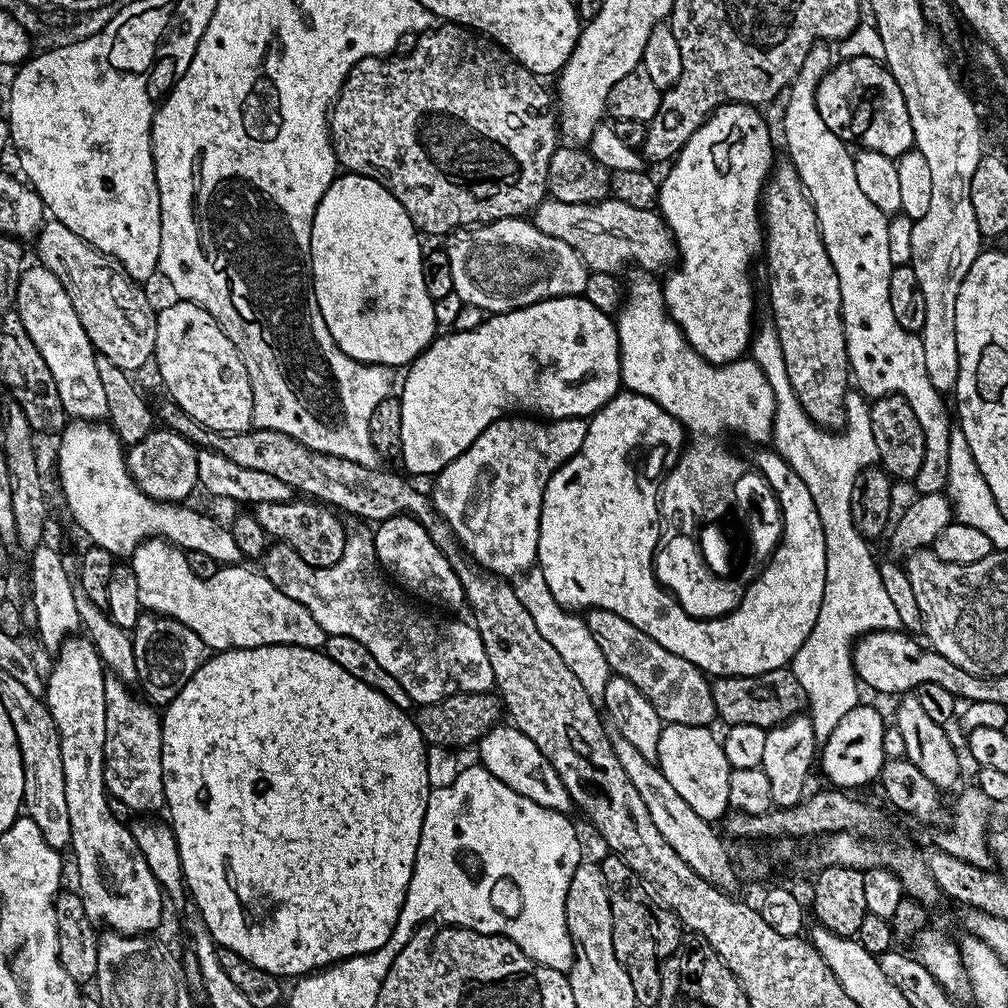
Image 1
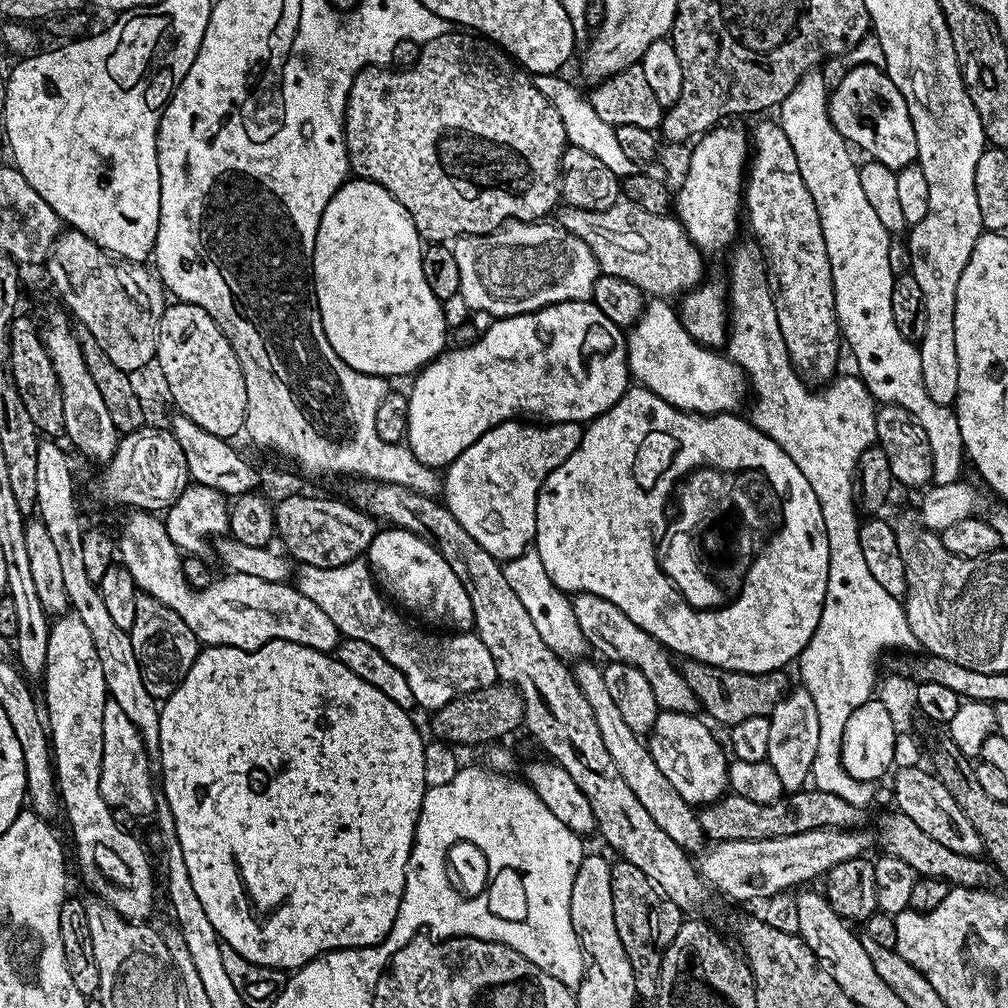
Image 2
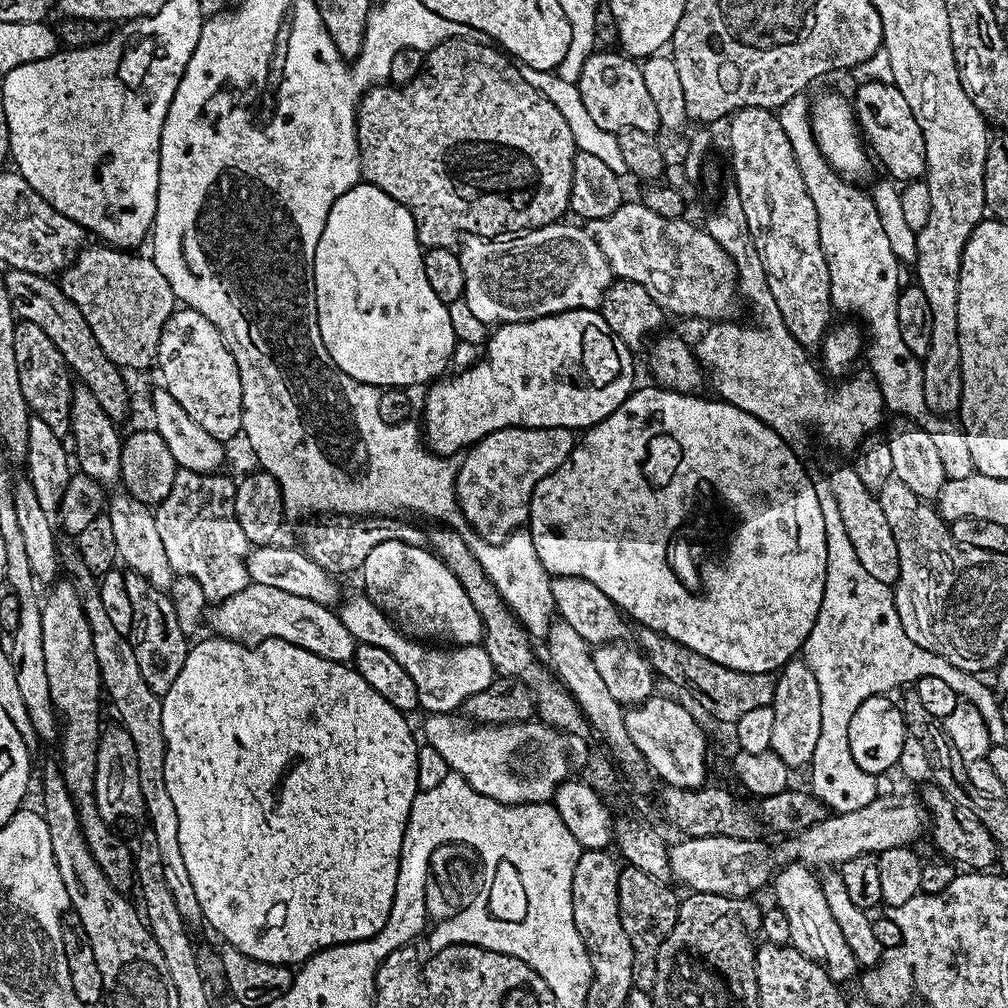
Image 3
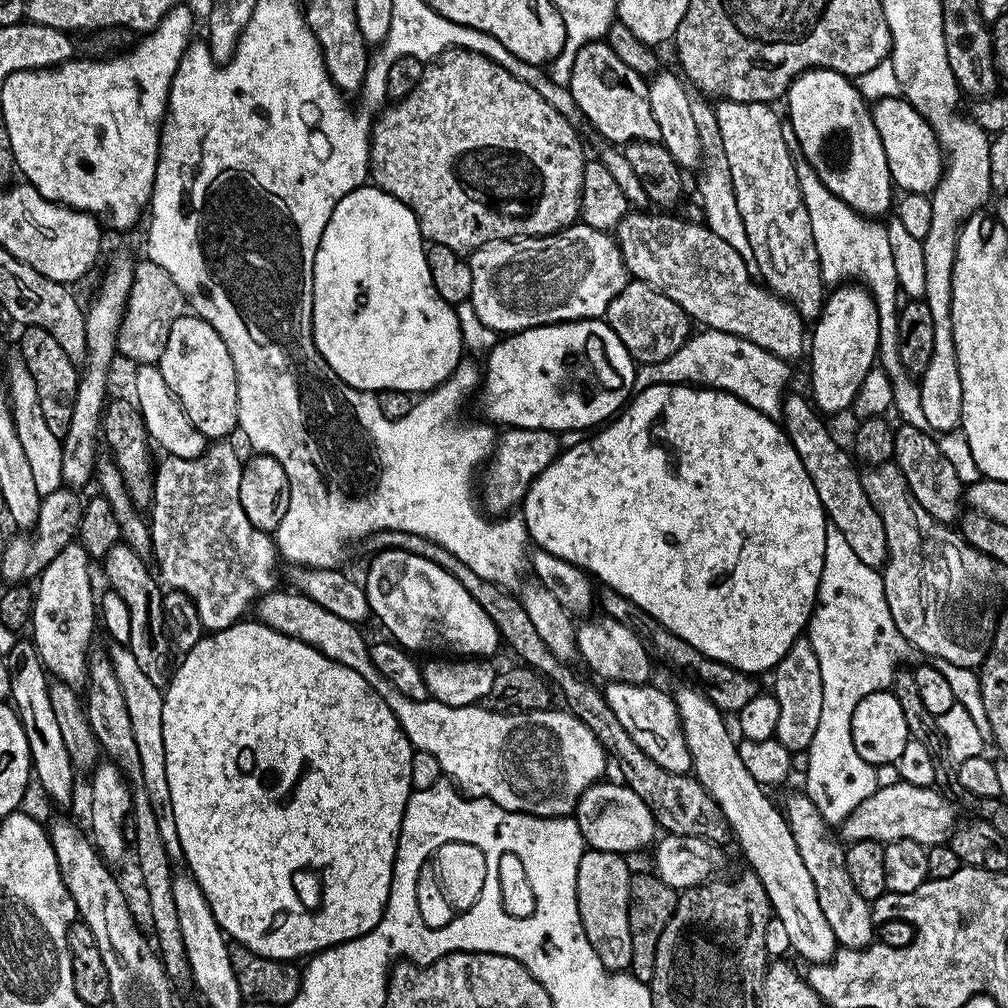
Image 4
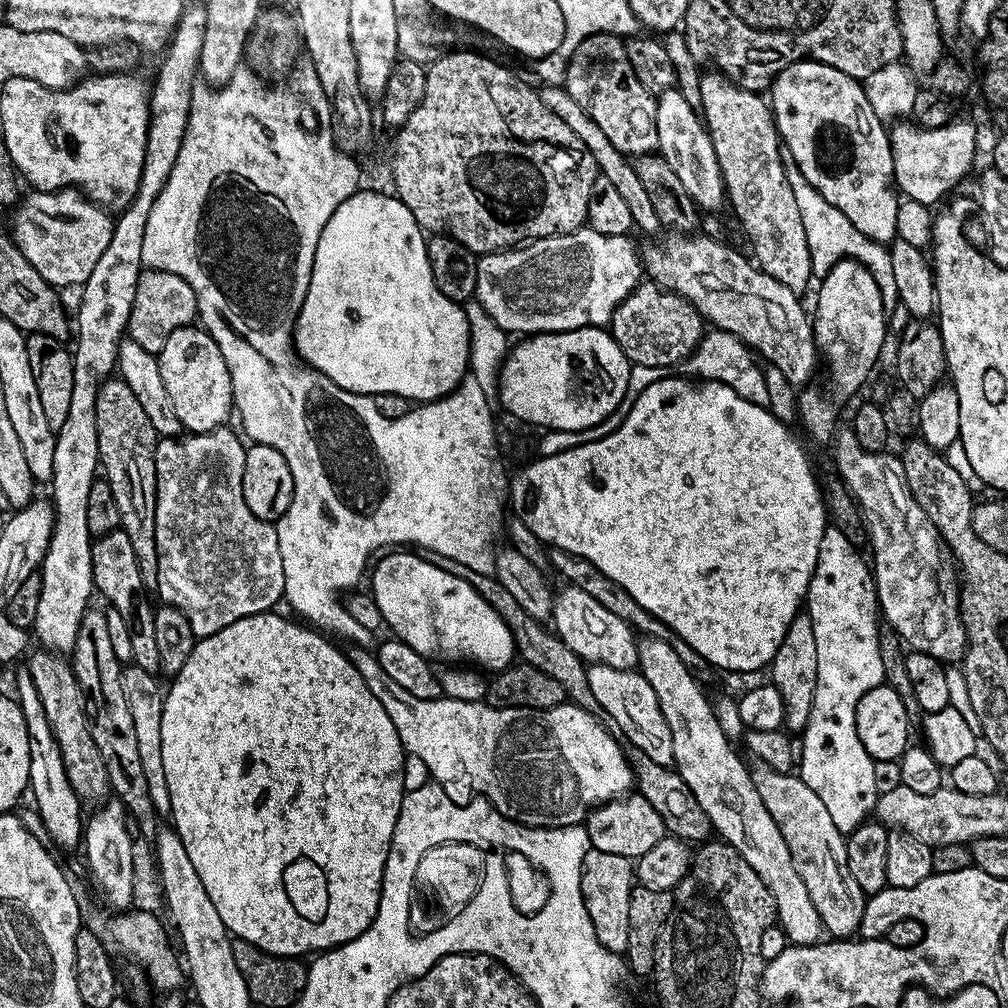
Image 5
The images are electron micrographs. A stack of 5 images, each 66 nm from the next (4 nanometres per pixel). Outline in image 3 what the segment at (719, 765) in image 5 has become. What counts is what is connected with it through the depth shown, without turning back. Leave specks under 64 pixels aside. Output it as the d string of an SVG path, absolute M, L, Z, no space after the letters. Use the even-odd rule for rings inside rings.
M788 862L788 865L782 868L774 876L774 888L776 884L774 904L790 921L791 947L797 948L806 958L821 964L828 971L831 980L843 982L850 979L852 975L855 977L858 972L856 958L842 936L841 927L830 912L829 903L826 902L823 894L821 877L809 865L799 862Z

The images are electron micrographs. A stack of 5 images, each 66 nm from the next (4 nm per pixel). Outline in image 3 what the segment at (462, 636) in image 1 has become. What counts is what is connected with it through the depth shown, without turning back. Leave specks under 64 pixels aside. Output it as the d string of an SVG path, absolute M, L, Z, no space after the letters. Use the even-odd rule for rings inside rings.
M367 594L352 596L339 605L340 620L350 630L350 634L361 644L379 646L391 654L406 674L414 681L418 689L420 708L428 714L452 714L463 709L470 694L486 690L490 682L497 679L496 668L490 662L490 654L480 644L461 644L459 646L433 646L405 634L394 623L393 617L387 616Z

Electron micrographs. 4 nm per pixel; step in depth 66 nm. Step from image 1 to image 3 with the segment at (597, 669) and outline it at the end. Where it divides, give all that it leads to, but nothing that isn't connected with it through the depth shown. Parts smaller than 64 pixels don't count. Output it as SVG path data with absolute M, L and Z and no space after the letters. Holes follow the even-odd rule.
M527 530L511 532L501 544L477 539L472 544L472 552L517 620L527 628L529 637L544 638L553 622L556 603L552 593L552 576L542 566L538 550L534 550L532 533Z

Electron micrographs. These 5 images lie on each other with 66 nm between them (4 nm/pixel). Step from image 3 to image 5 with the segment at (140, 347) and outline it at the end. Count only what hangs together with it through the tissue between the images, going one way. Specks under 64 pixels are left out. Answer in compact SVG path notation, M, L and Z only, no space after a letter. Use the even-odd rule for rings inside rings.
M157 268L144 270L138 278L138 294L134 294L134 310L130 314L127 335L138 342L142 350L159 354L162 346L166 346L166 338L170 338L174 330L189 327L197 316L196 295L190 282Z

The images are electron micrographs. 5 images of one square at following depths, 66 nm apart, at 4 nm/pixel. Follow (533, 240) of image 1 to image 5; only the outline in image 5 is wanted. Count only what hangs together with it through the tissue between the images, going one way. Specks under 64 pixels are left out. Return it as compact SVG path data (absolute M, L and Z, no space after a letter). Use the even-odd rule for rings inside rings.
M587 226L574 232L547 236L502 252L486 252L477 259L478 286L475 299L509 334L565 332L579 328L603 328L615 308L642 280L642 256L628 236L607 236Z

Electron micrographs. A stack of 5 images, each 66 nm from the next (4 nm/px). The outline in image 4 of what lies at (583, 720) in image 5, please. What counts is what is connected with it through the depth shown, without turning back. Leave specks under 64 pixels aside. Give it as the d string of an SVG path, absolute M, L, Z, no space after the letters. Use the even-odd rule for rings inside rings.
M280 591L267 592L265 596L255 601L255 619L290 638L298 638L314 646L319 652L326 654L326 658L350 666L350 670L358 670L358 674L362 674L362 678L366 678L366 682L370 682L373 690L383 698L386 706L390 706L413 749L417 752L434 754L434 758L438 758L441 773L461 793L472 798L490 800L493 804L511 812L521 812L531 816L572 816L580 795L603 777L600 775L603 774L604 767L610 764L609 757L598 742L598 738L594 738L590 726L583 724L571 712L567 710L494 712L491 708L480 704L446 706L431 698L427 700L406 698L389 680L378 674L372 661L369 641L364 641L361 629L357 625L346 622L346 618L338 618L338 614L330 614L330 610L318 606L318 602L314 602L299 591Z

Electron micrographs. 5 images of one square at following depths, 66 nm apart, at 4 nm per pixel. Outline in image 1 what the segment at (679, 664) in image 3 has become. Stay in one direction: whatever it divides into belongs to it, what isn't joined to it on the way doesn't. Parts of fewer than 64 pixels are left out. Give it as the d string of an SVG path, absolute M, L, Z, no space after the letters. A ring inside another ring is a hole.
M785 666L778 670L770 670L762 674L754 674L753 676L718 676L711 681L712 693L714 694L714 706L716 707L717 717L722 721L725 720L725 725L731 726L734 724L741 724L742 726L762 726L763 728L770 729L776 727L777 724L782 724L784 721L791 718L791 716L801 715L806 708L806 699L804 691L802 690L802 682L798 682L798 678L794 678L791 667Z

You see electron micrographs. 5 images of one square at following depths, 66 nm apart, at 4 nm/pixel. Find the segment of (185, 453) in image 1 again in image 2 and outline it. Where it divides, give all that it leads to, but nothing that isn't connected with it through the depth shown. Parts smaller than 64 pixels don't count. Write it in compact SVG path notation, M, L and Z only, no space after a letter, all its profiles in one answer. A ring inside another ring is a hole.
M145 426L137 432L125 432L117 439L116 453L107 461L100 480L89 486L88 492L104 504L125 504L125 509L153 514L163 513L186 490L190 483L186 454L178 446L171 430Z

